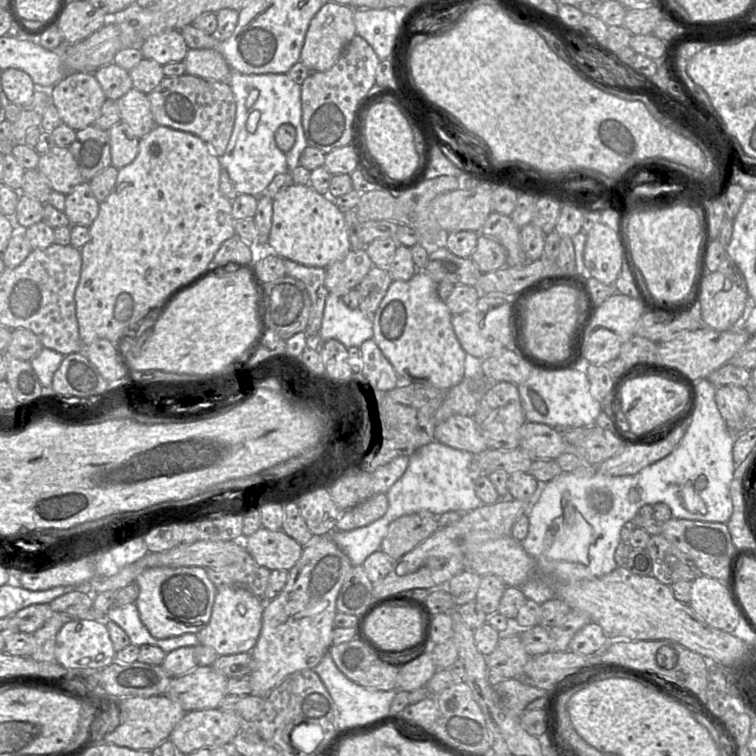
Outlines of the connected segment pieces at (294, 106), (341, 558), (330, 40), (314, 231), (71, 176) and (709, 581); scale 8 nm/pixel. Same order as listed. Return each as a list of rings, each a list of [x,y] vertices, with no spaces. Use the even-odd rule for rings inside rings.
[[[231,71],[229,80],[236,101],[236,118],[233,131],[225,153],[219,157],[222,170],[226,170],[239,194],[248,194],[259,197],[265,193],[273,178],[287,171],[292,172],[300,165],[299,159],[303,150],[308,146],[302,125],[301,85],[295,83],[287,74],[242,74]],[[253,89],[259,91],[257,100],[251,107],[246,106],[246,100]],[[289,123],[296,130],[296,139],[293,147],[287,153],[281,151],[275,142],[275,132],[282,125]]]
[[[329,536],[314,537],[307,546],[303,547],[300,559],[288,572],[288,579],[281,593],[275,599],[265,602],[260,636],[251,651],[253,658],[253,670],[250,673],[251,695],[266,697],[290,674],[313,670],[320,663],[333,645],[336,599],[352,567],[349,558]]]
[[[327,2],[311,20],[300,54],[300,61],[311,72],[330,70],[340,58],[343,50],[357,35],[354,22],[354,9],[336,2]]]
[[[291,185],[286,191],[274,197],[272,209],[272,226],[267,250],[279,257],[308,267],[327,268],[351,250],[344,213],[336,206],[332,198],[318,193],[310,185]]]
[[[55,145],[49,152],[41,154],[37,169],[47,179],[52,191],[64,195],[68,195],[85,181],[68,147]]]
[[[706,575],[692,581],[689,606],[709,625],[728,633],[733,633],[740,622],[728,587]]]

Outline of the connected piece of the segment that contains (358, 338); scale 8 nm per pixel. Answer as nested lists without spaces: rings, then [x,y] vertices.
[[[328,294],[319,335],[324,341],[339,341],[347,349],[360,347],[373,338],[373,316],[366,316],[359,308],[350,309],[341,298]]]

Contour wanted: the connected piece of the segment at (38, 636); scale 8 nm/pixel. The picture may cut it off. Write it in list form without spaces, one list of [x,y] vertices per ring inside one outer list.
[[[55,613],[45,624],[37,629],[33,635],[35,650],[30,657],[36,661],[56,662],[55,641],[62,626],[73,620],[68,614]]]

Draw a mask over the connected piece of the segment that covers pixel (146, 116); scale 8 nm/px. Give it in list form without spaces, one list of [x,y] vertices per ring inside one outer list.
[[[133,87],[117,100],[117,105],[121,122],[127,124],[139,139],[155,127],[148,94]]]

